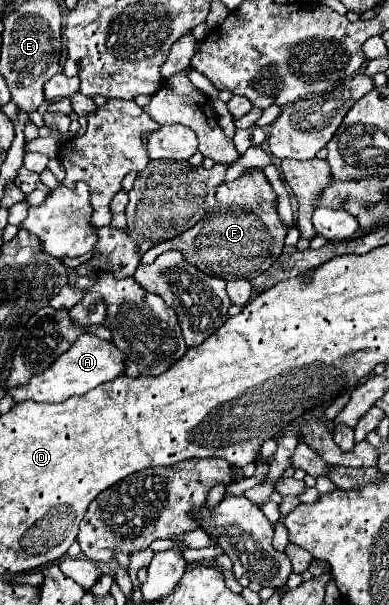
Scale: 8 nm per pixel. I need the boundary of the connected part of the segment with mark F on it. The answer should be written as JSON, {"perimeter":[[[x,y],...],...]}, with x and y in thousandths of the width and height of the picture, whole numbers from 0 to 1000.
{"perimeter":[[[640,279],[630,286],[640,289],[620,289],[614,296],[558,309],[558,339],[548,352],[527,355],[496,379],[373,415],[362,431],[388,435],[429,412],[465,412],[486,435],[506,438],[522,451],[542,451],[578,464],[645,464],[656,455],[686,448],[728,415],[738,379],[702,342],[707,316],[681,286],[671,279]]]}

